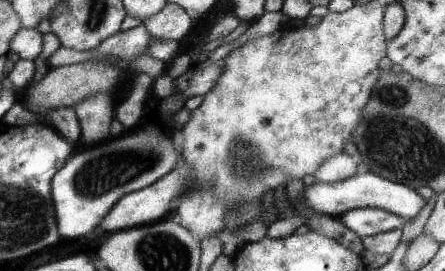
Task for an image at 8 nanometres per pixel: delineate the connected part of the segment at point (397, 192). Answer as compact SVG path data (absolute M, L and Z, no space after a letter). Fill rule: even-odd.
M364 173L349 177L345 181L325 184L316 181L313 187L304 185L304 201L318 213L323 213L330 217L338 218L347 211L356 208L378 208L379 210L389 211L390 213L400 216L406 221L414 219L427 206L428 200L424 200L416 190L397 184L383 177L372 173Z

